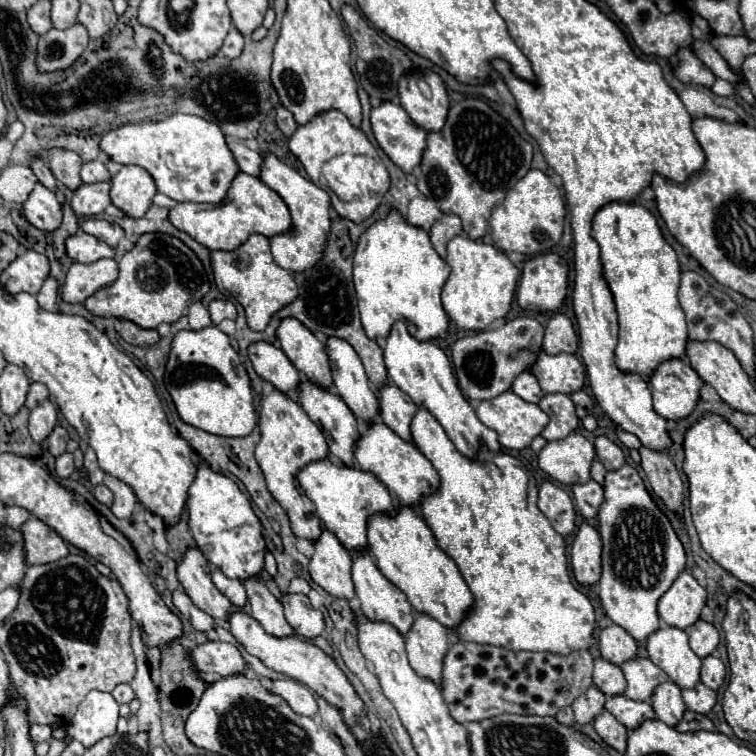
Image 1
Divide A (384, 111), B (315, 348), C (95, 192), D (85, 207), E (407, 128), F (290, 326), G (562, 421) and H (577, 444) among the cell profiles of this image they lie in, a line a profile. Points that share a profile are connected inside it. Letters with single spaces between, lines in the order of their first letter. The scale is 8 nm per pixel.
A E
B F
C D
G
H

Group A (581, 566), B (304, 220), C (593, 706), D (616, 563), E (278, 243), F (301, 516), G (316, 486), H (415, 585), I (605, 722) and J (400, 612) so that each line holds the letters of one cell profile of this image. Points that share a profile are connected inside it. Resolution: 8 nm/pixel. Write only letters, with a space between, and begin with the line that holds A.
A
B E
C
D
F
G
H
I
J

